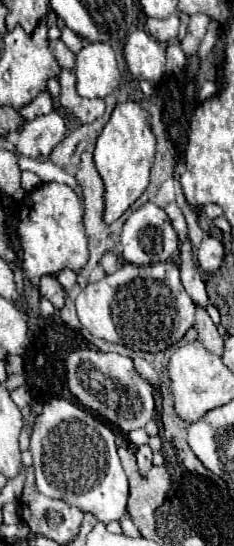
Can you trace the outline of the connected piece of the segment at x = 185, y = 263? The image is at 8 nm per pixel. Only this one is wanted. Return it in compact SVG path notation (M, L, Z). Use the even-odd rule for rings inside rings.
M186 240L182 244L182 266L180 266L180 276L182 276L182 284L188 292L188 296L194 300L196 306L206 308L208 306L208 294L206 294L206 286L200 278L198 268L192 262L192 246L190 240Z

